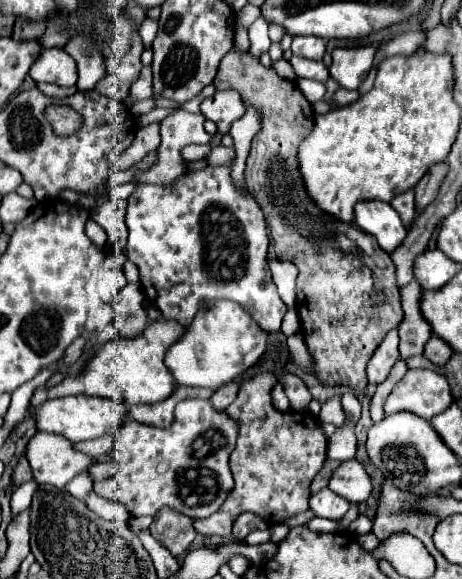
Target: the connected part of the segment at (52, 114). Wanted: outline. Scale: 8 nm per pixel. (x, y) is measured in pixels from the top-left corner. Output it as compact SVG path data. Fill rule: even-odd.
M51 105L51 109L47 109L47 121L51 121L57 137L67 137L81 129L83 119L75 109L67 109L67 105Z

